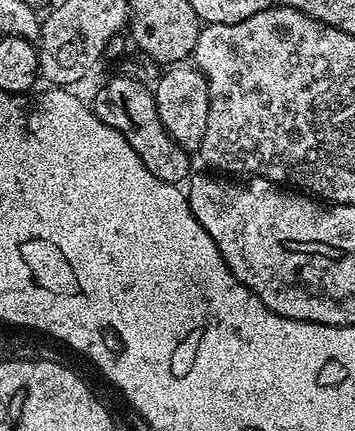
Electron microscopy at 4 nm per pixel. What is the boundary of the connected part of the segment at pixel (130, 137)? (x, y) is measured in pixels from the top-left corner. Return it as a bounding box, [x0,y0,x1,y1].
[93,77,192,185]

